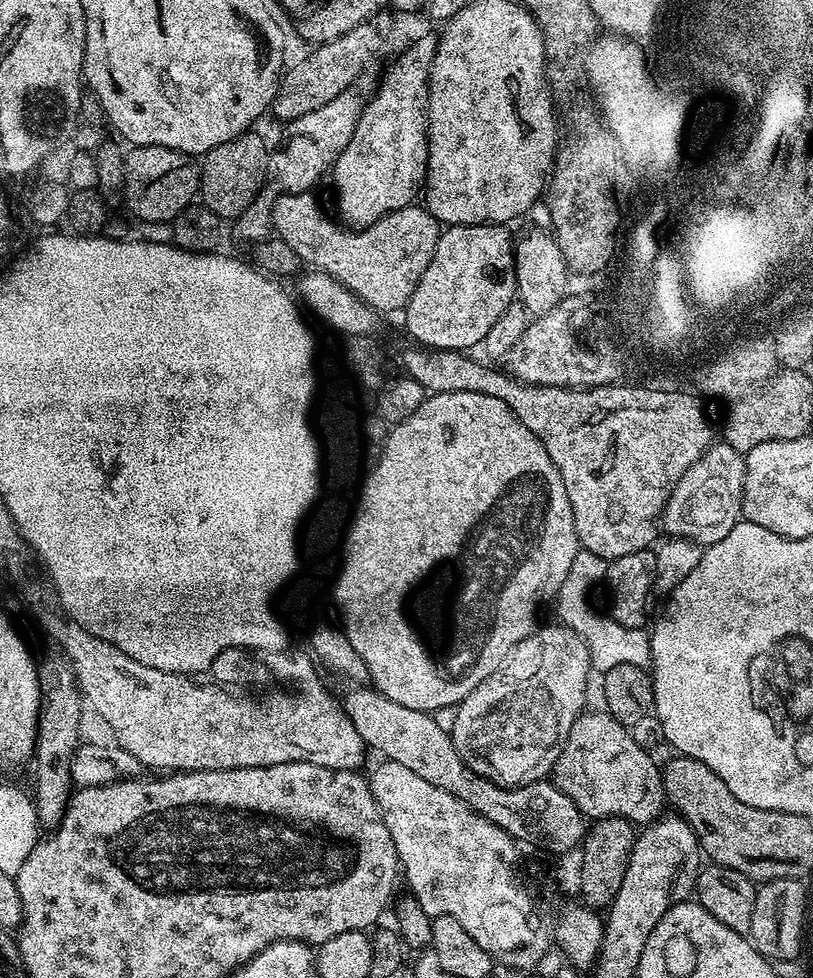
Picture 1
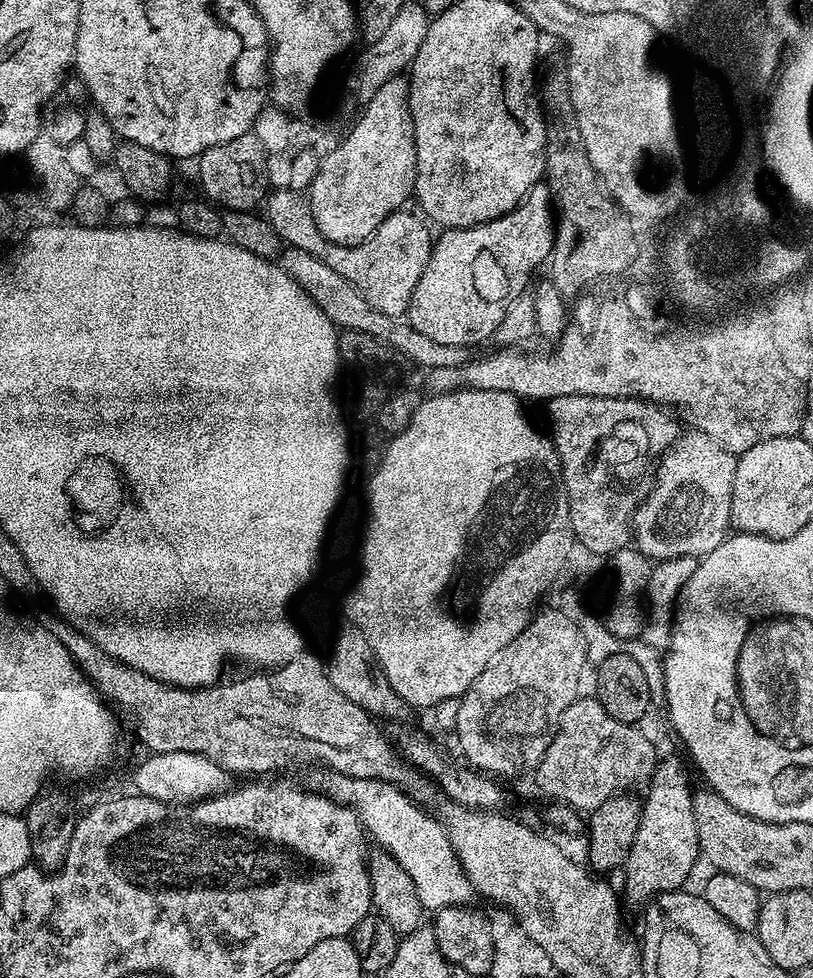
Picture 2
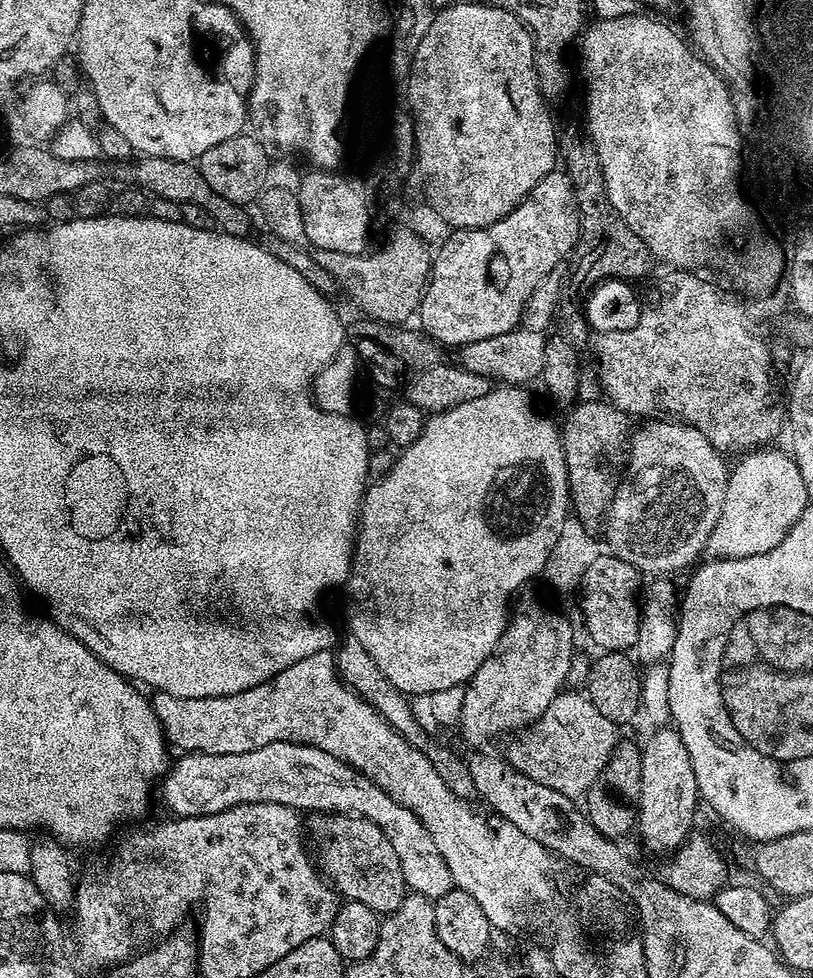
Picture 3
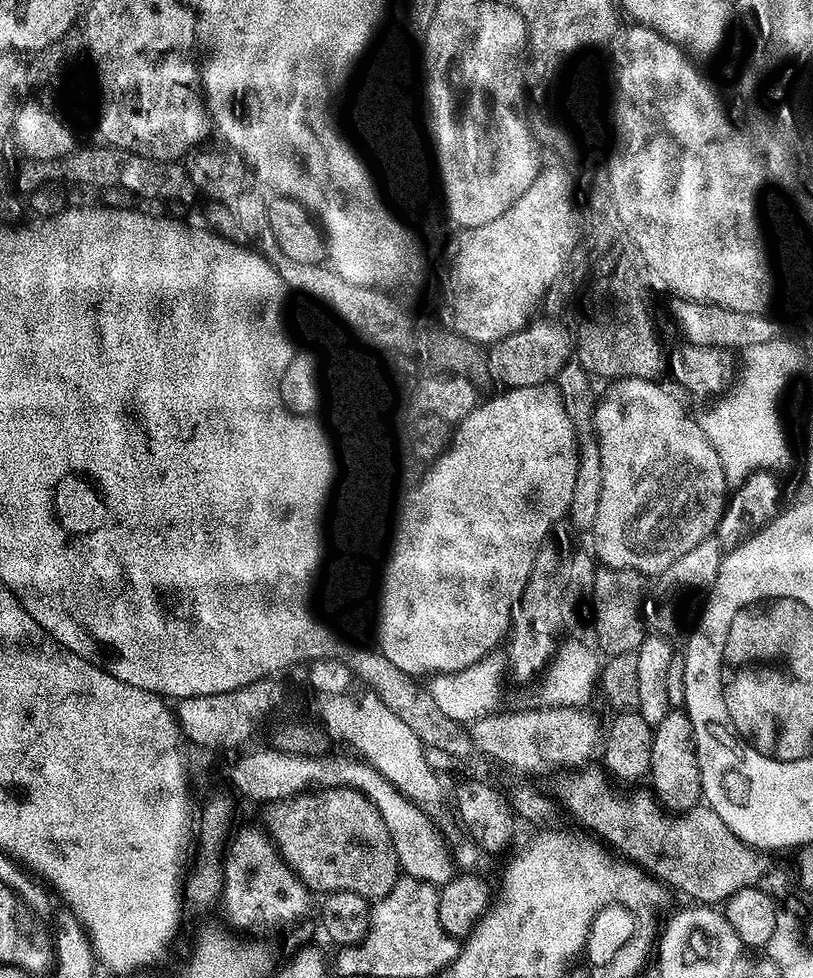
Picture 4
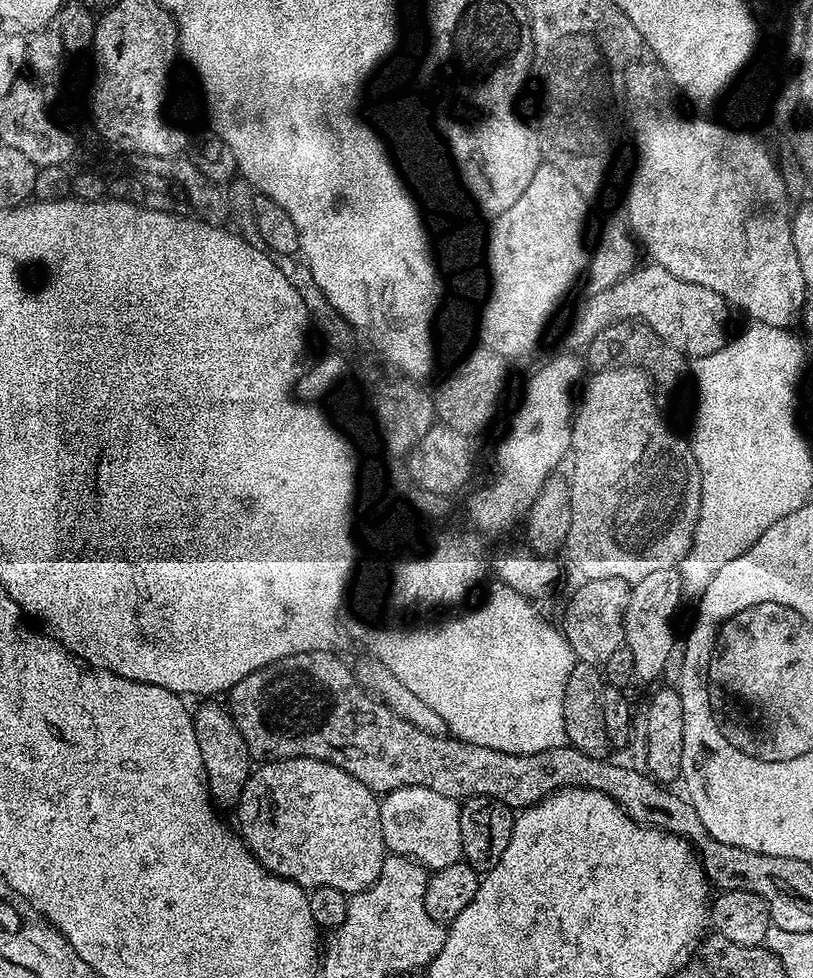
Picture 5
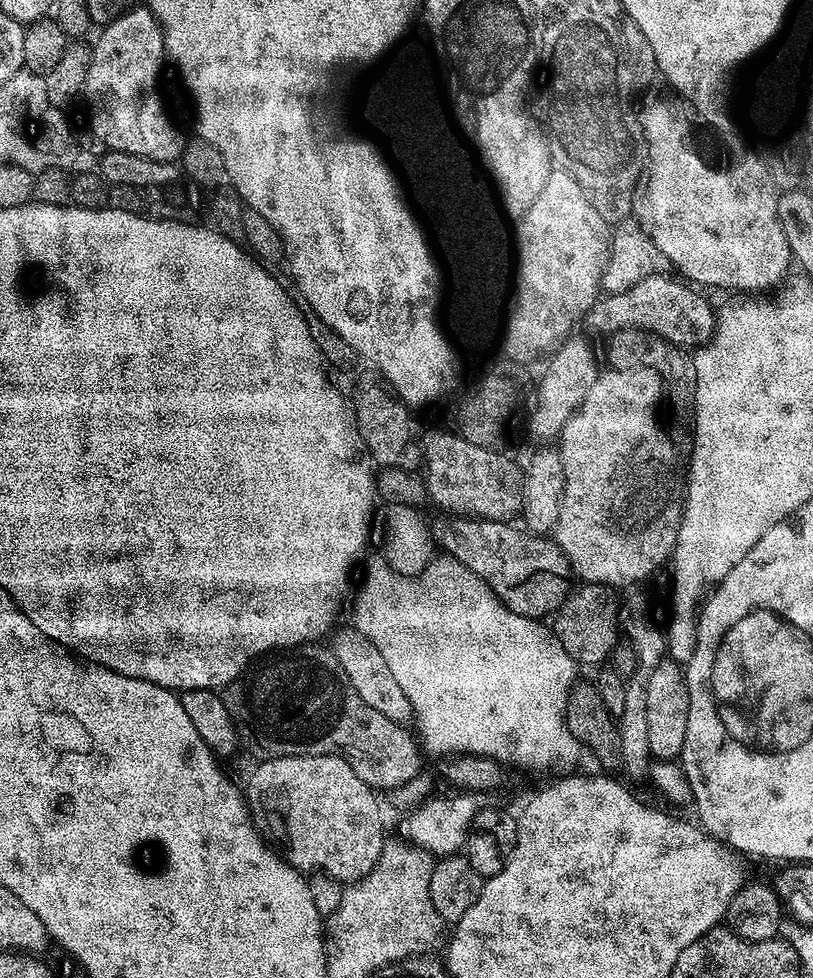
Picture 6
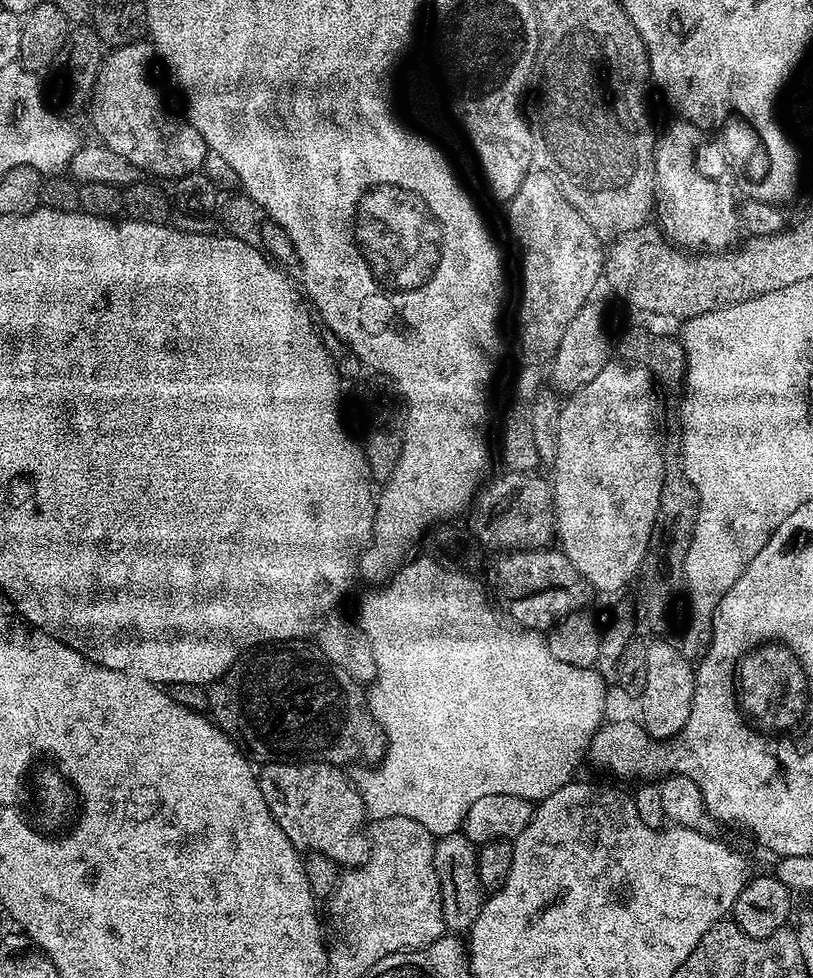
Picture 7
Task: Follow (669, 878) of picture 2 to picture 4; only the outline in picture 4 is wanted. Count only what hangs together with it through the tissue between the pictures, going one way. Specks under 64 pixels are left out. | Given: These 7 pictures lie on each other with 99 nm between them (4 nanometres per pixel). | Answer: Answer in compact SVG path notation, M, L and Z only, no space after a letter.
M683 710L668 711L652 733L651 791L667 811L675 814L701 803L700 771L696 761L696 743L692 737L692 723Z

